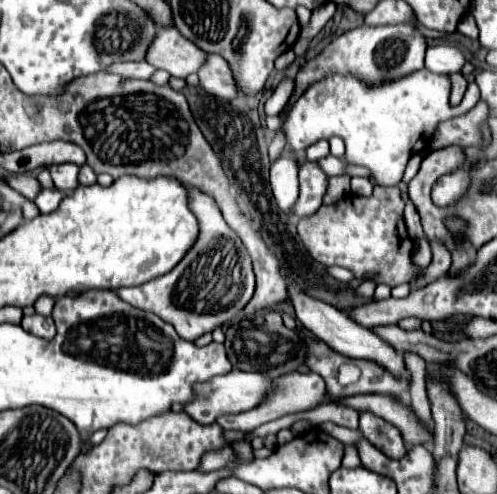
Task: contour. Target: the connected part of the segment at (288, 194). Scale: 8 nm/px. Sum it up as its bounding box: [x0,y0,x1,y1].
[271,152,297,212]

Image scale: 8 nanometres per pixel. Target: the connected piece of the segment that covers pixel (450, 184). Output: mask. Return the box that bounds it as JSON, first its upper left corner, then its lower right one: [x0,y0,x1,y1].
[431,168,469,206]

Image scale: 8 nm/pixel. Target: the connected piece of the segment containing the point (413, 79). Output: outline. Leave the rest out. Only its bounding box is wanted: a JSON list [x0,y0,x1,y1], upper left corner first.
[283,68,479,186]

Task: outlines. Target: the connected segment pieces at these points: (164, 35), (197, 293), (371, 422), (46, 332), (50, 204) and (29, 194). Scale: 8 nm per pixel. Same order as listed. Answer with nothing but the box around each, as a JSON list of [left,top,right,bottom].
[[145,28,207,78],[117,184,255,340],[359,412,407,458],[21,314,55,340],[35,188,65,214],[3,174,41,200]]

